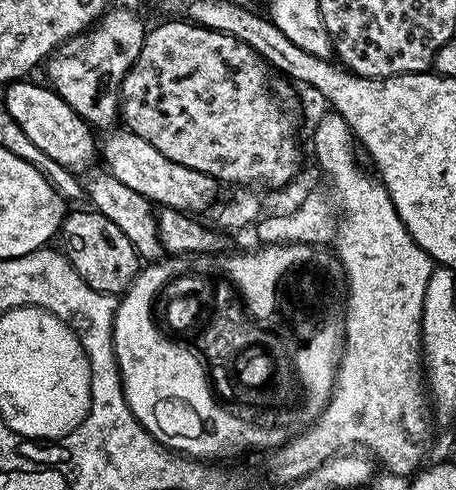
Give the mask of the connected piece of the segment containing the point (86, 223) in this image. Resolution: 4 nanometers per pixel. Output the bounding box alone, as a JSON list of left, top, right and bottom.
[60,210,140,297]

